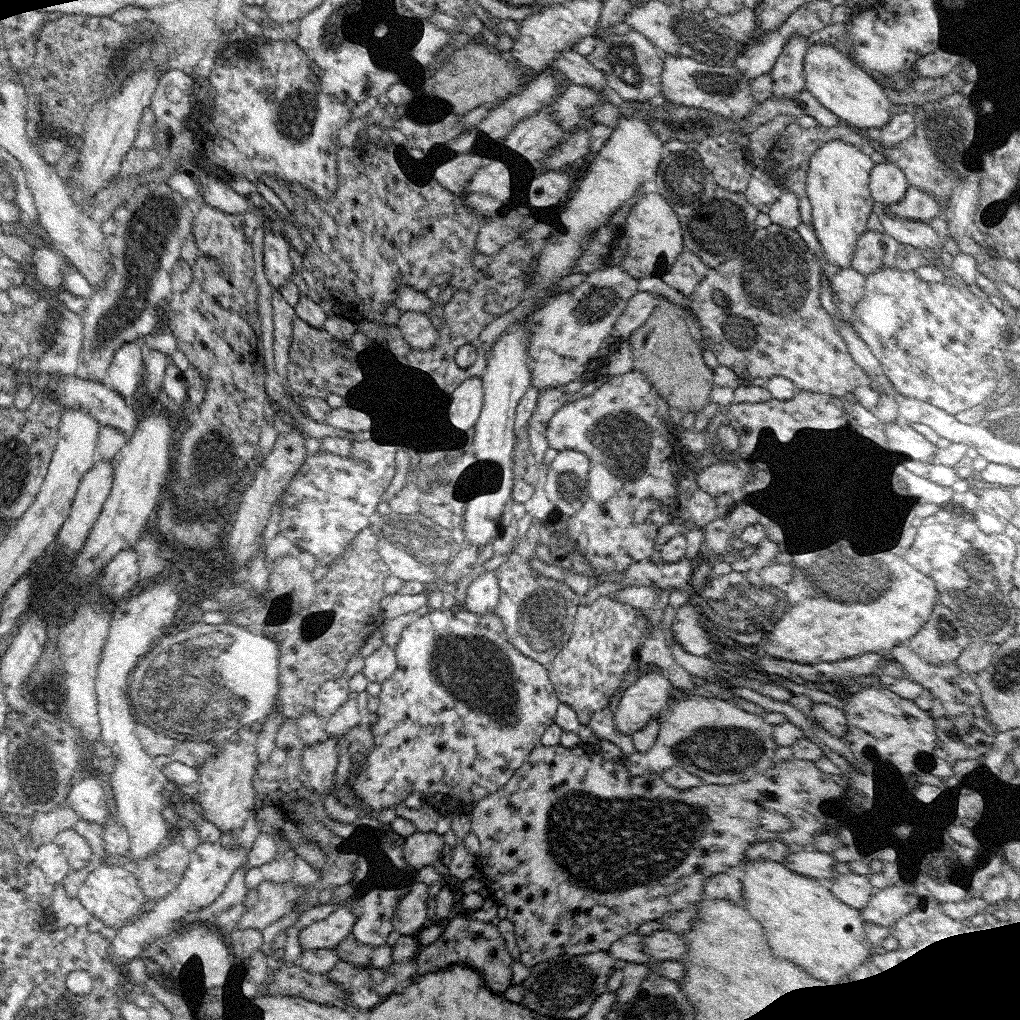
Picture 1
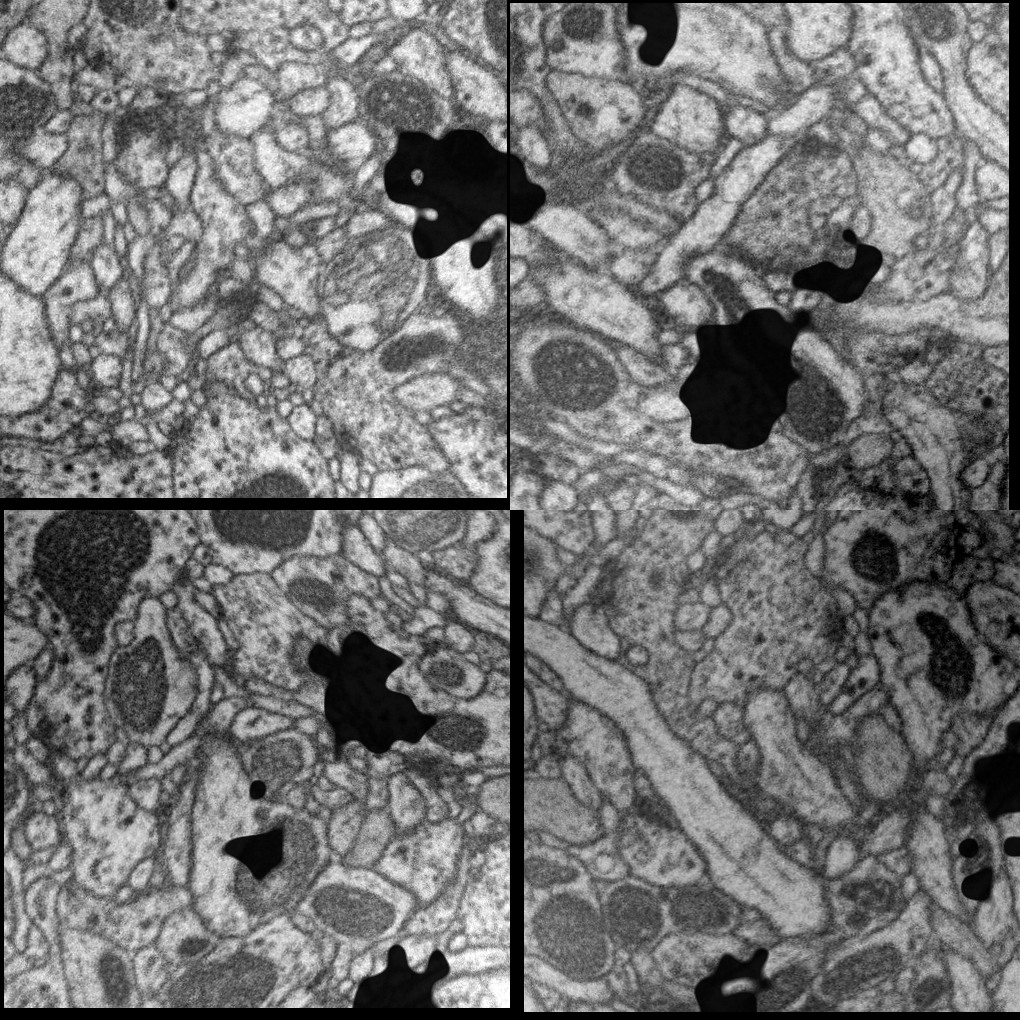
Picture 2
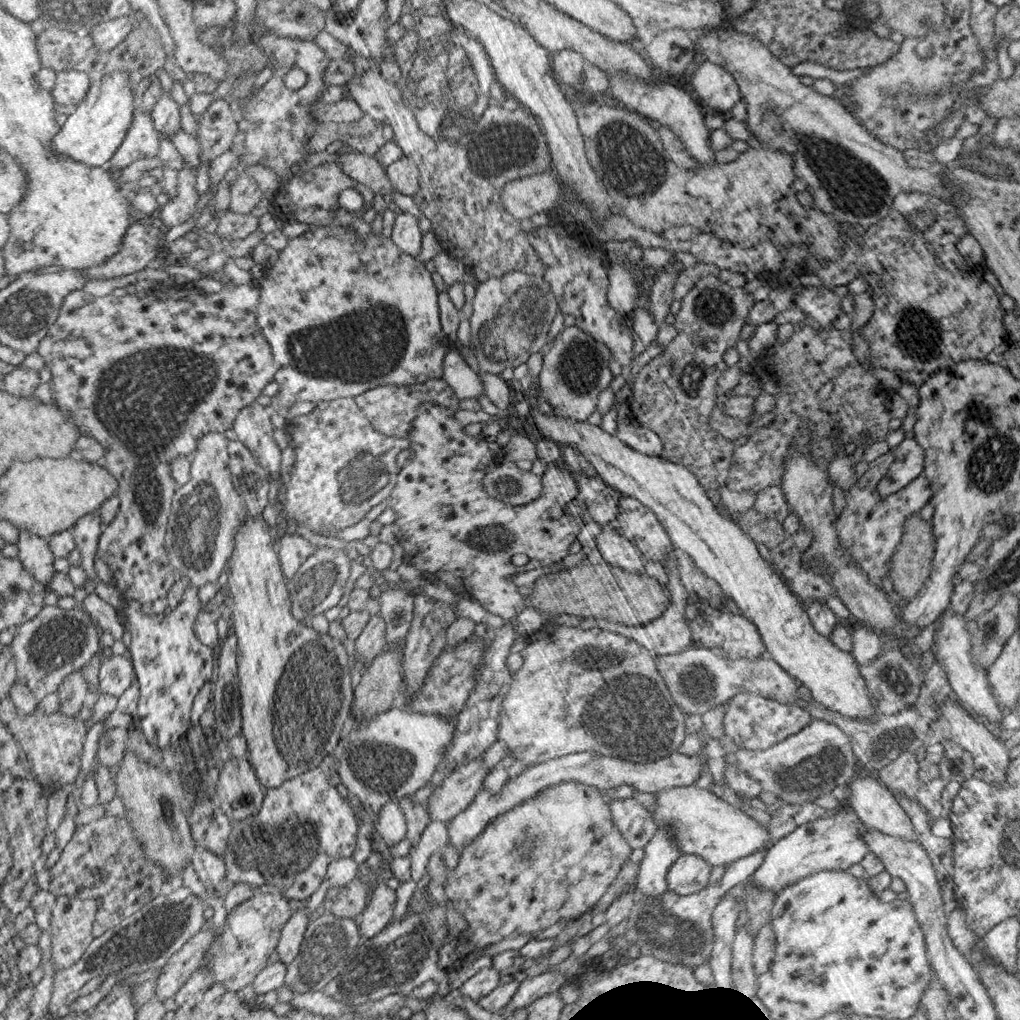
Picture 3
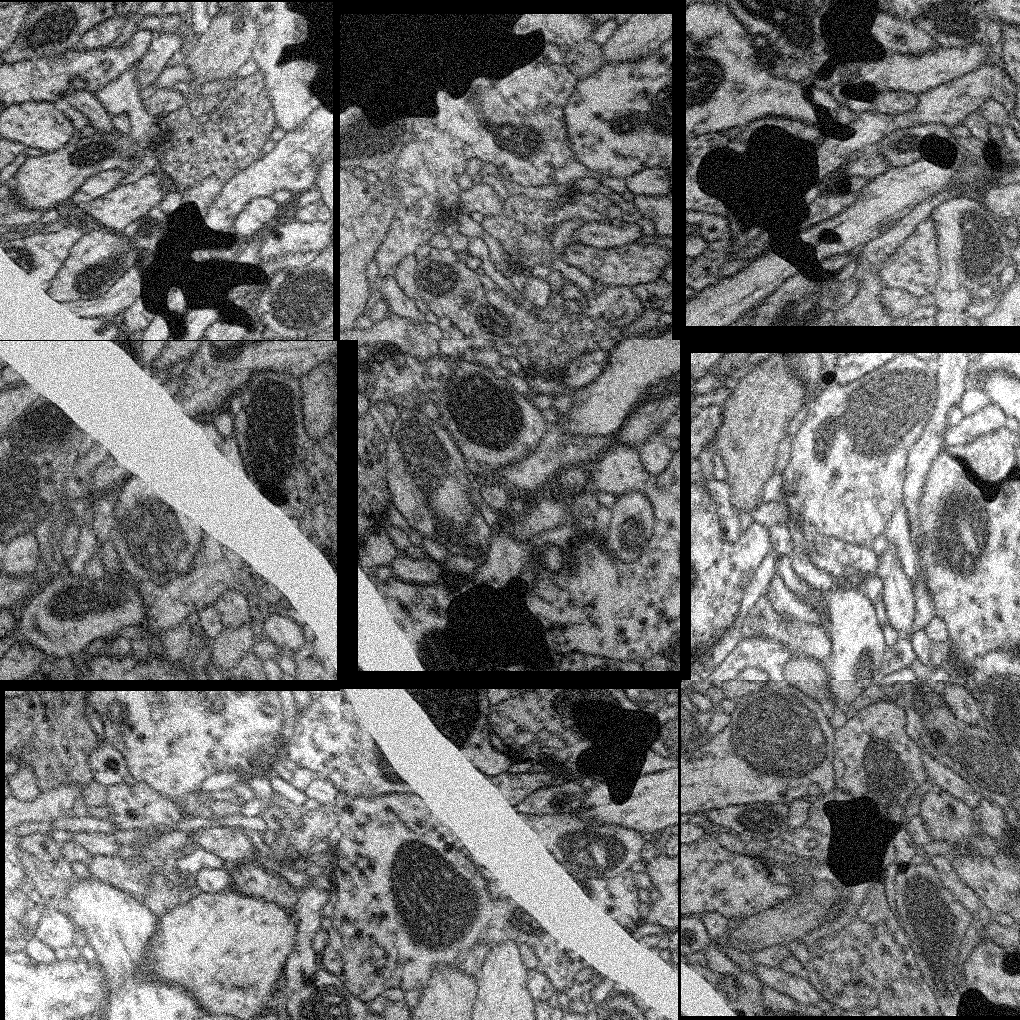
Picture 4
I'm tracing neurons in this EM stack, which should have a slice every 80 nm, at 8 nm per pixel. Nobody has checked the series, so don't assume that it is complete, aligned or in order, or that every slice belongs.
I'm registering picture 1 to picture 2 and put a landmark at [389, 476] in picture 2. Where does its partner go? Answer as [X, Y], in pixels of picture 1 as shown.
[394, 572]

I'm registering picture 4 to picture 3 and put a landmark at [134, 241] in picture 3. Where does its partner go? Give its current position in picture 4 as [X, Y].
[263, 895]

